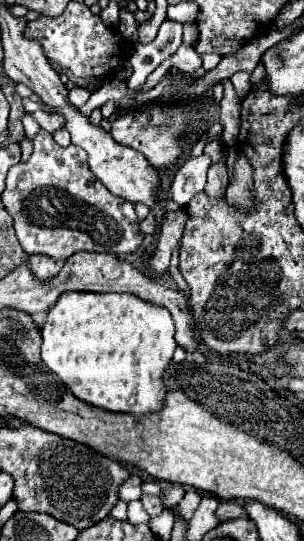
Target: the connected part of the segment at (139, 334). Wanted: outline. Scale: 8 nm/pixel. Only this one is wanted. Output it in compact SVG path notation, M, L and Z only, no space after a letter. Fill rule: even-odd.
M63 292L55 306L47 312L41 336L41 360L83 402L111 412L131 412L135 416L155 412L163 406L165 386L161 376L173 358L177 342L173 338L173 318L161 306L151 306L151 302L143 302L133 294Z

